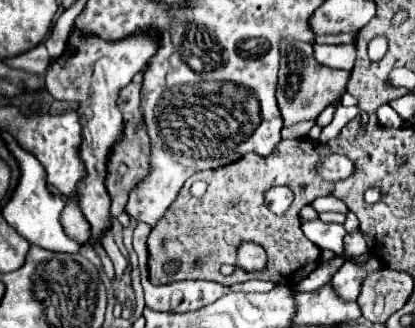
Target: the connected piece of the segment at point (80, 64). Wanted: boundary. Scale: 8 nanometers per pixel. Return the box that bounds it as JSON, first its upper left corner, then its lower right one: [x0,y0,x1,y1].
[46,28,157,238]

